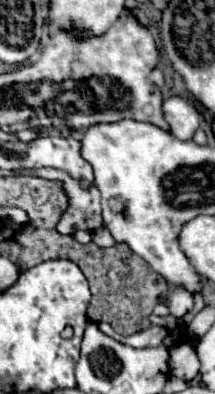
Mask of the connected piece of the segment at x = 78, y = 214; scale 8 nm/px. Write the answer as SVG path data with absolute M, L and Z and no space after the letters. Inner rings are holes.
M55 168L27 170L25 174L61 182L65 196L69 200L69 206L63 210L61 220L57 224L57 230L61 234L73 234L75 228L89 230L89 232L95 228L101 228L101 204L99 204L101 196L95 186L91 186L89 190L83 190L67 172L61 172Z

